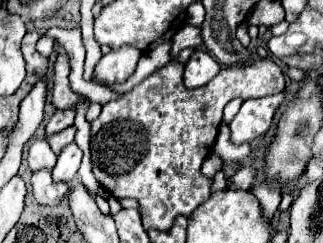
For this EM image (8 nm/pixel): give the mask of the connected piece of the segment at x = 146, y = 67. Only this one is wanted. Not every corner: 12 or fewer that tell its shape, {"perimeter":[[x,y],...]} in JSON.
{"perimeter":[[159,44],[143,54],[135,74],[125,84],[109,88],[124,94],[141,84],[145,76],[163,68],[169,60],[171,44]]}

